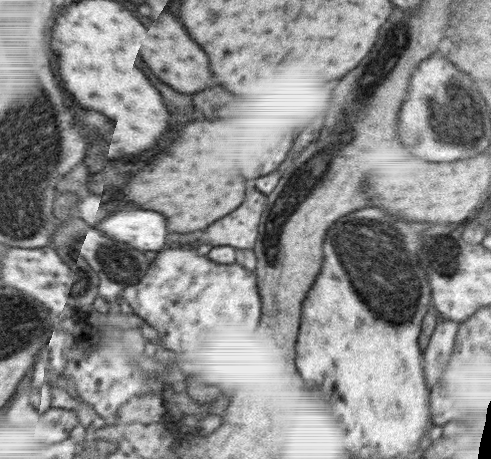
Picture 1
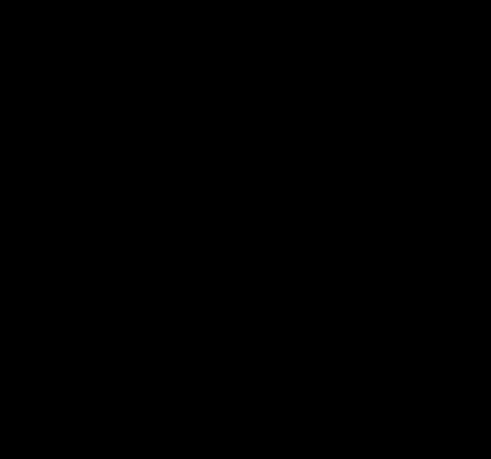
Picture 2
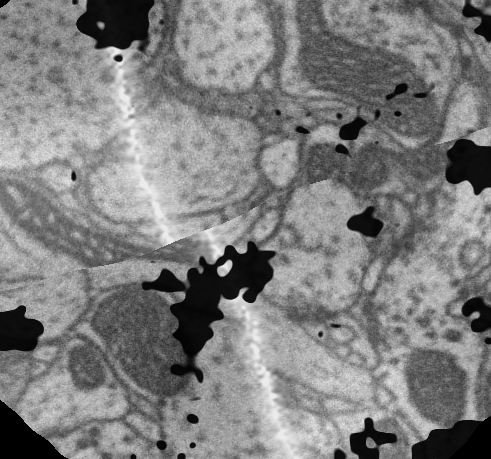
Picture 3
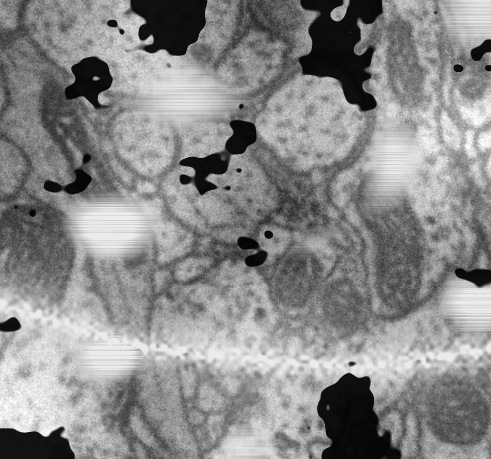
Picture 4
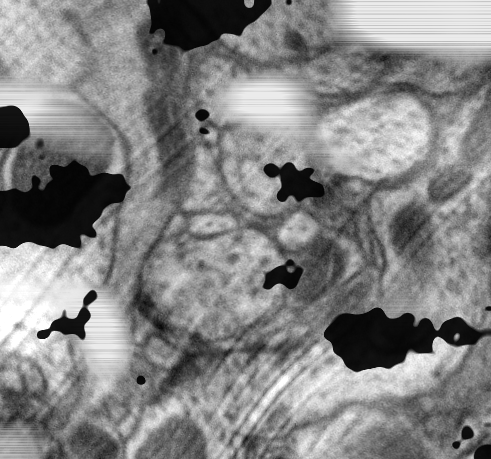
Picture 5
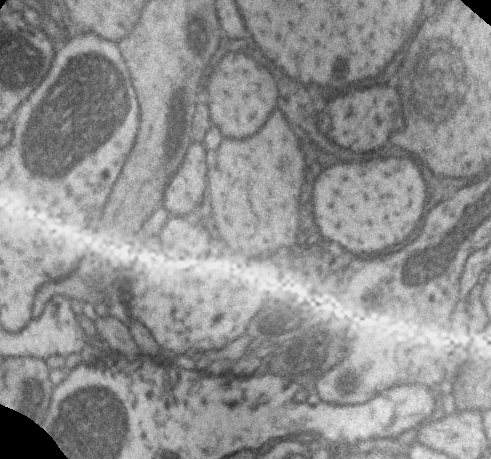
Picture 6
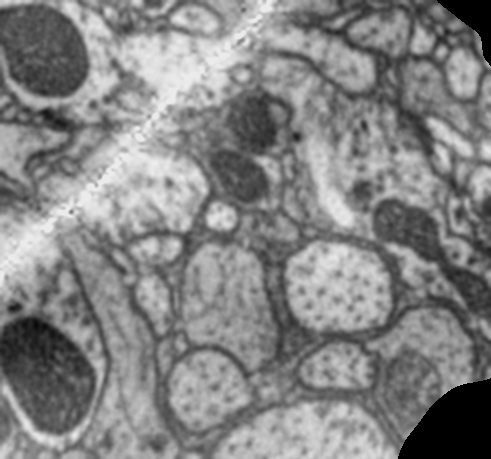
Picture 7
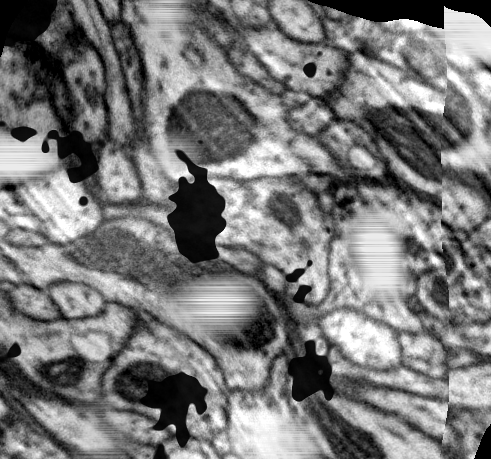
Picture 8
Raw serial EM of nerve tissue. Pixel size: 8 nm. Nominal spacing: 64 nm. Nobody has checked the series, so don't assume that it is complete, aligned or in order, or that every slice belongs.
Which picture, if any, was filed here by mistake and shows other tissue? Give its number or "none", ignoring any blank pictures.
8

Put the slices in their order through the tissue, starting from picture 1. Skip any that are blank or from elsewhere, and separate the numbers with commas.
1, 3, 4, 5, 6, 7

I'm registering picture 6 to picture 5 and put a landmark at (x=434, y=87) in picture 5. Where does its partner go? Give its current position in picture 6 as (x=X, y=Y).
(x=441, y=167)

